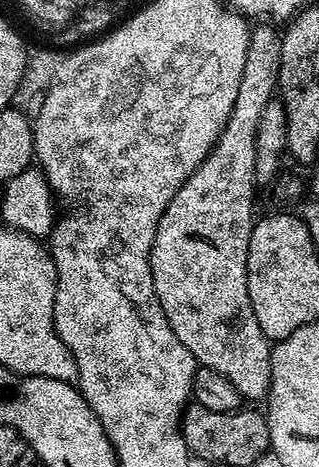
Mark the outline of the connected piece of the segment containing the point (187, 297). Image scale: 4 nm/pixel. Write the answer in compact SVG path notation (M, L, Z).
M255 25L251 27L249 50L245 53L245 70L241 72L241 85L237 89L237 101L233 101L233 109L229 113L229 121L225 125L223 132L219 134L219 140L211 147L210 153L204 157L201 165L197 165L195 172L183 182L183 187L177 189L177 193L173 197L173 201L169 201L165 213L161 213L161 221L157 225L155 236L153 237L153 245L151 246L151 276L155 286L155 296L165 313L165 317L169 321L169 325L173 329L173 333L177 333L177 341L181 341L181 345L185 345L185 349L189 349L189 353L193 353L193 357L199 367L213 369L217 373L221 373L221 377L229 380L244 400L259 399L259 401L266 400L271 390L271 349L273 343L262 332L261 325L258 324L257 316L253 311L253 305L250 303L246 267L247 258L249 257L251 228L253 220L257 215L255 213L255 179L257 180L255 142L259 132L261 113L266 109L267 104L272 102L273 96L276 94L279 86L279 70L281 69L281 35L278 30L275 32L271 27L274 26Z

